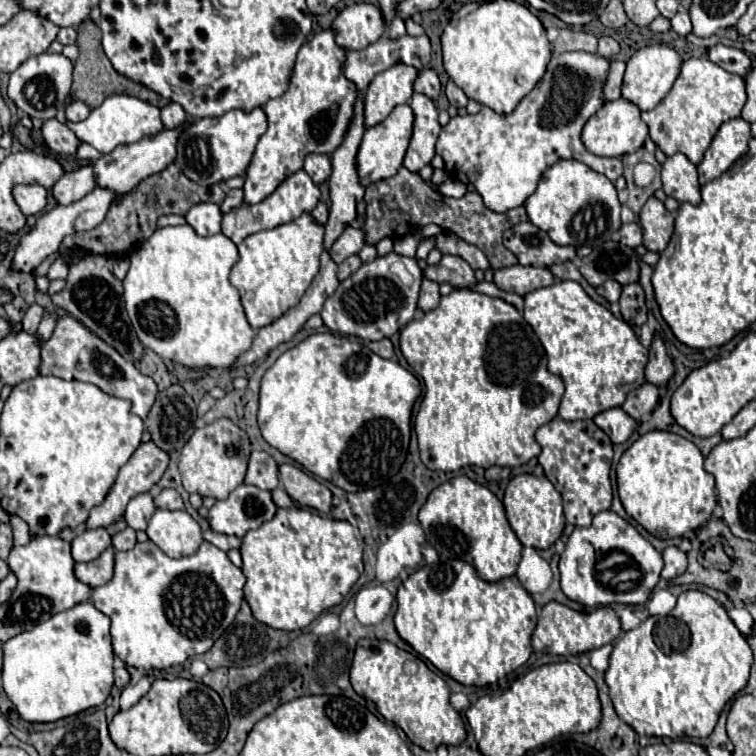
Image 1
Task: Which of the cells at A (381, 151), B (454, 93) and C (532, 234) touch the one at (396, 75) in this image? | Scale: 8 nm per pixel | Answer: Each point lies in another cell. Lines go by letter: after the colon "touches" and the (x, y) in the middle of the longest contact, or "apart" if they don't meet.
A: touches (388, 114)
B: apart
C: apart

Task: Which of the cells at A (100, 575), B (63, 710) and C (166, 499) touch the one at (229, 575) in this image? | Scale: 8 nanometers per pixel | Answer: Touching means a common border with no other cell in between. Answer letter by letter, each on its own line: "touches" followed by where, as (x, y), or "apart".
A: touches (112, 575)
B: touches (109, 624)
C: apart

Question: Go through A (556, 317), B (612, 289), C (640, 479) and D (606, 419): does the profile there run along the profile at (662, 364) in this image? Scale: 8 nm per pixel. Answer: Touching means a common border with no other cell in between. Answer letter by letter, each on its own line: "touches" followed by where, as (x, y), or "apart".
A: touches (646, 365)
B: apart
C: apart
D: apart

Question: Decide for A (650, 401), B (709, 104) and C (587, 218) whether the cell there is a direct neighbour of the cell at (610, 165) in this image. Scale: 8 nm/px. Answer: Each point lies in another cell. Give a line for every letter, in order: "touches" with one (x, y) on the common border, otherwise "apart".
A: apart
B: apart
C: touches (568, 158)

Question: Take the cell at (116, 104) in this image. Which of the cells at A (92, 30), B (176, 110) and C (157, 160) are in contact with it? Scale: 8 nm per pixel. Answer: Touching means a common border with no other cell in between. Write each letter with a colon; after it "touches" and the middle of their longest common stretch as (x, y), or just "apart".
A: touches (109, 96)
B: touches (161, 118)
C: touches (132, 142)

